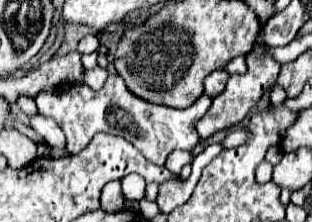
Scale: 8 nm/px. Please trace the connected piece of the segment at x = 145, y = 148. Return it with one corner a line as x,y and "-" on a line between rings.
109,75
99,91
93,91
85,83
65,83
59,87
45,89
35,97
37,111
45,117
53,117
65,131
67,151
71,155
83,151
85,145
89,145
89,141
93,139
93,135
103,131
109,135
125,137
155,165
163,165
171,151
191,151
199,143
195,123
209,111
211,101
213,97
201,95
187,109
169,109
165,105
153,105
129,93
119,75

